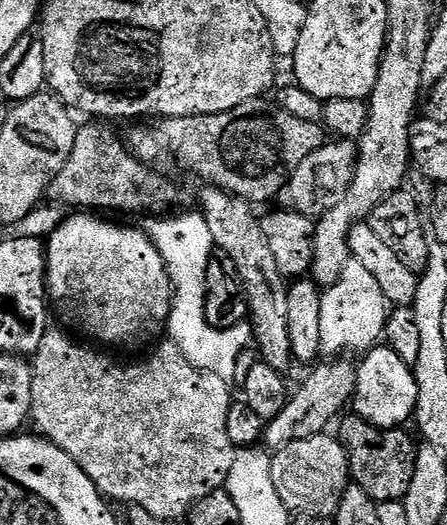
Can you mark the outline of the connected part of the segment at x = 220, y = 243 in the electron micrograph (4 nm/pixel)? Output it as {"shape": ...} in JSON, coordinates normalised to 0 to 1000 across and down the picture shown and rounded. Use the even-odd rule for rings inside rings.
{"shape":[[[470,350],[452,356],[445,370],[443,398],[454,410],[454,430],[472,444],[481,476],[503,480],[512,495],[521,495],[526,530],[535,537],[548,590],[562,596],[557,619],[566,638],[566,659],[579,665],[577,680],[602,701],[633,709],[642,695],[653,695],[651,657],[647,655],[647,613],[642,610],[642,579],[629,552],[615,547],[615,530],[626,528],[620,503],[611,503],[611,480],[602,480],[602,465],[593,465],[593,450],[584,442],[582,410],[568,408],[564,387],[550,377],[515,370]]]}

